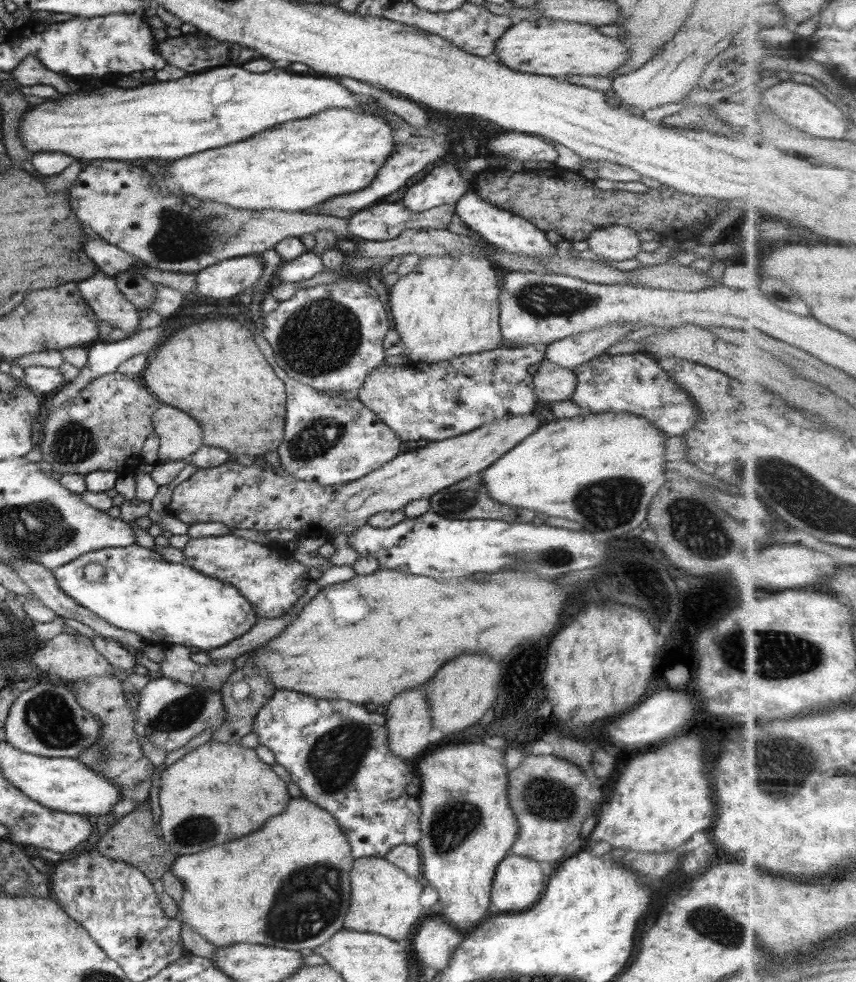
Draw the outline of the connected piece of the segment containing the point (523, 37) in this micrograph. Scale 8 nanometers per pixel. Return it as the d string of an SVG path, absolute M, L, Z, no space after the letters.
M538 16L515 21L502 34L494 60L517 72L564 78L565 76L607 77L618 71L631 58L628 45L598 31L589 24L578 24Z

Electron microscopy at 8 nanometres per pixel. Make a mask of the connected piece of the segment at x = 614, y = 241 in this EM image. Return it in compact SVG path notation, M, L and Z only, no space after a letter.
M622 225L597 228L587 239L589 249L609 260L630 260L640 252L638 231Z

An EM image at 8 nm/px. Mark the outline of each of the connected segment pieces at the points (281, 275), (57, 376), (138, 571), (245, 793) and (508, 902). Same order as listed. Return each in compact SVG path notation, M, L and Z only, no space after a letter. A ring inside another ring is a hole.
M310 251L309 253L306 252L300 255L294 260L284 262L284 264L280 262L273 276L278 278L282 283L297 283L303 280L310 280L310 278L314 278L316 274L325 271L321 255Z
M30 366L24 368L24 378L22 382L36 394L40 394L43 398L56 394L60 388L64 388L70 380L62 375L62 371L58 368L50 368L46 366Z
M137 544L128 548L96 549L80 556L77 560L63 564L60 568L54 568L52 575L58 579L58 587L76 603L80 603L86 610L92 611L92 614L106 623L142 636L142 640L148 644L160 644L165 647L196 646L208 652L236 640L238 636L244 636L244 632L248 632L256 624L258 617L254 614L252 604L230 584L204 576L188 564L166 562L154 549L142 548ZM88 564L100 564L104 568L104 577L99 582L86 580L84 568Z
M212 742L200 745L166 768L160 775L160 830L162 838L176 855L196 854L208 846L230 842L250 832L256 832L270 816L278 816L286 810L286 804L292 797L287 784L256 755L254 748L248 748L240 742Z
M510 853L496 868L491 884L489 911L524 912L532 908L545 886L543 865L536 860Z

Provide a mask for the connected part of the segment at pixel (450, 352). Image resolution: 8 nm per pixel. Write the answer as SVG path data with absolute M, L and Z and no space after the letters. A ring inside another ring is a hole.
M482 253L421 257L412 272L399 278L388 289L393 328L403 342L402 355L409 363L436 363L456 356L494 350L502 342L498 292L502 275Z

